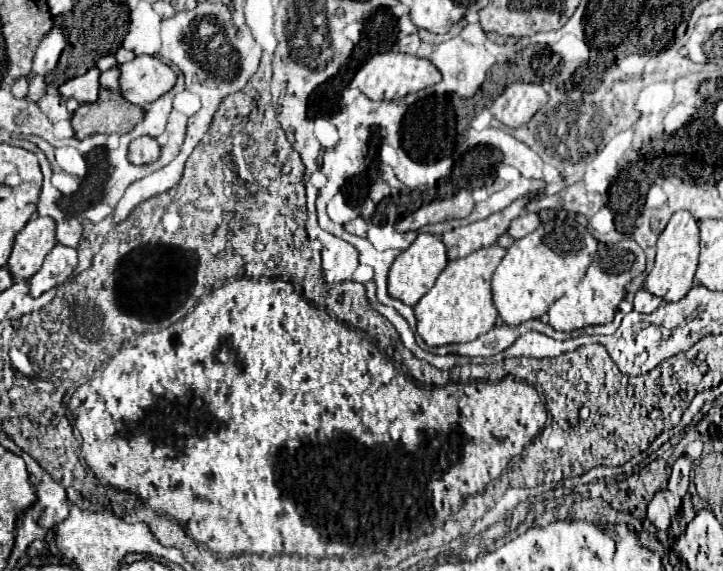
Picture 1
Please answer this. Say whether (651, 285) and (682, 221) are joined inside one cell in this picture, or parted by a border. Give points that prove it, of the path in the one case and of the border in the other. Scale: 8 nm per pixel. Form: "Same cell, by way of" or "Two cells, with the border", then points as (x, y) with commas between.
Same cell, by way of (668, 257)

